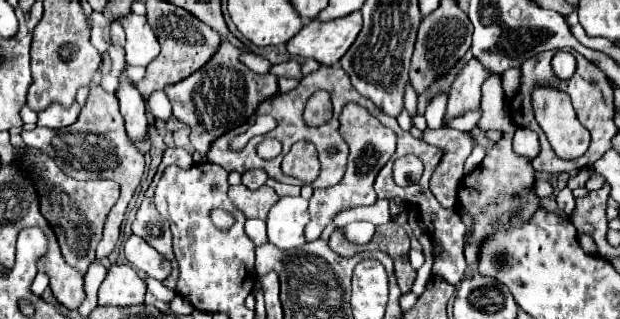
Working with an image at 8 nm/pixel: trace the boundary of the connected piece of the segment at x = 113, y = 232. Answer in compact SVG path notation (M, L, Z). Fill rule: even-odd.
M97 85L89 91L87 103L81 107L81 113L79 113L79 119L75 125L65 127L63 131L35 127L33 131L21 131L21 137L27 147L35 147L35 149L51 155L53 159L57 159L61 163L61 169L73 179L113 179L121 185L121 197L113 205L111 213L107 215L103 239L97 245L97 259L107 257L115 249L125 209L141 181L143 167L145 167L143 155L127 139L123 117L119 113L119 105L117 105L117 97Z

